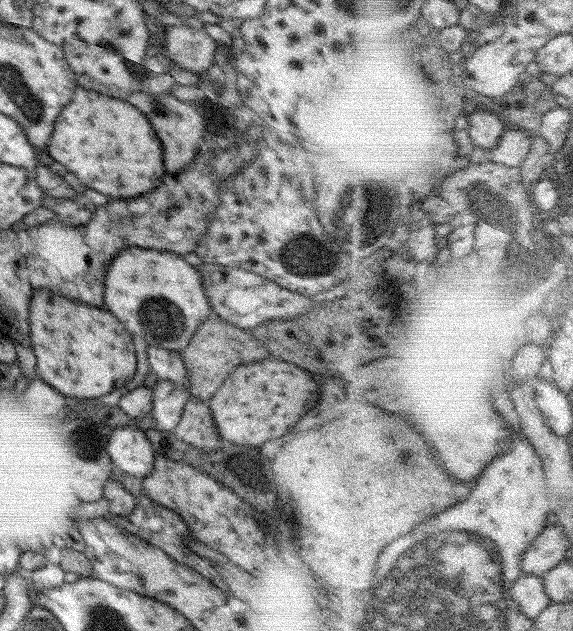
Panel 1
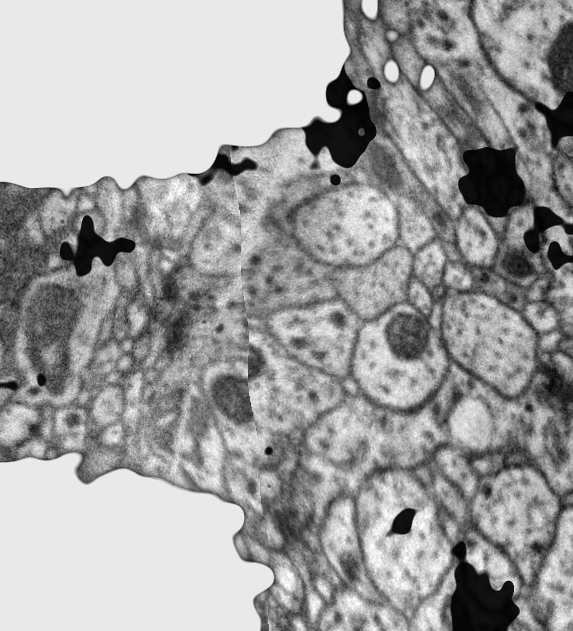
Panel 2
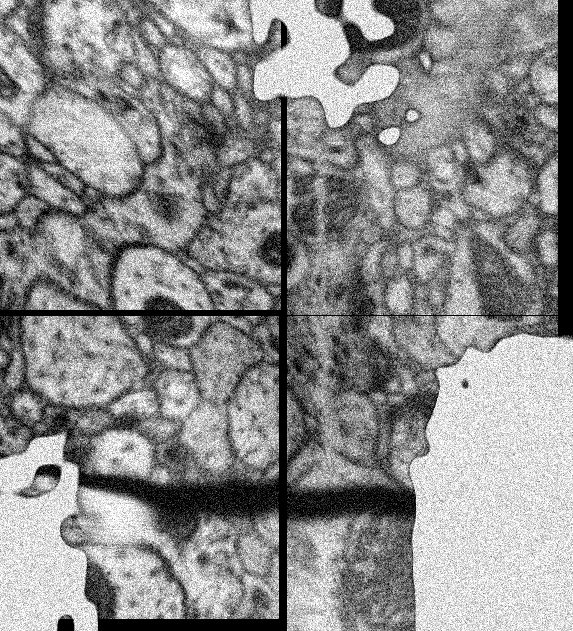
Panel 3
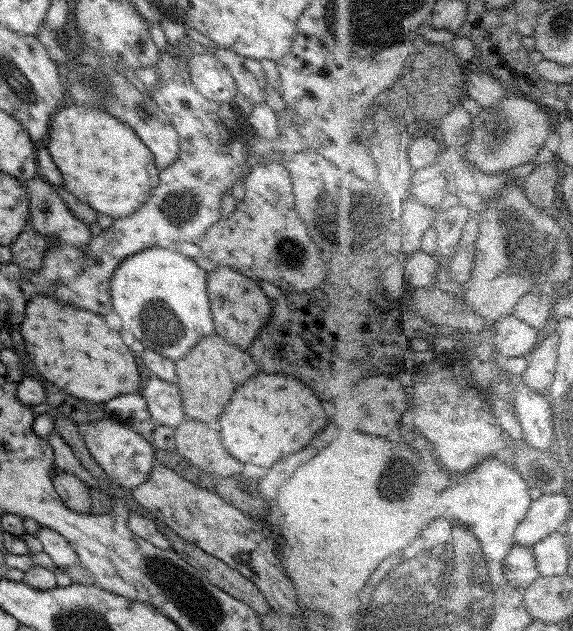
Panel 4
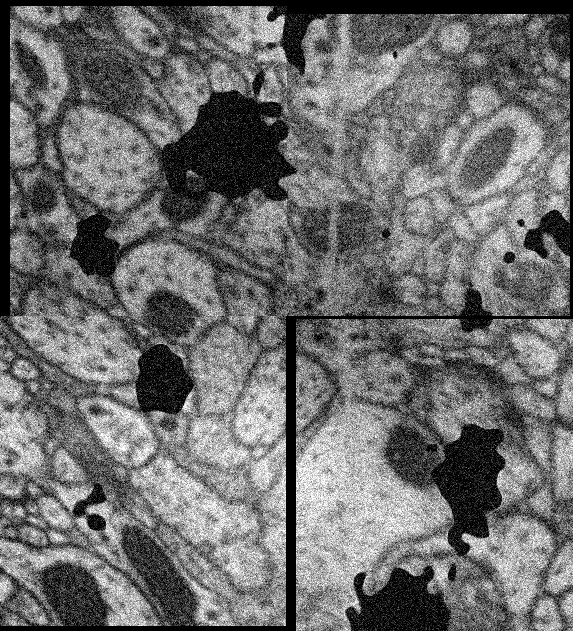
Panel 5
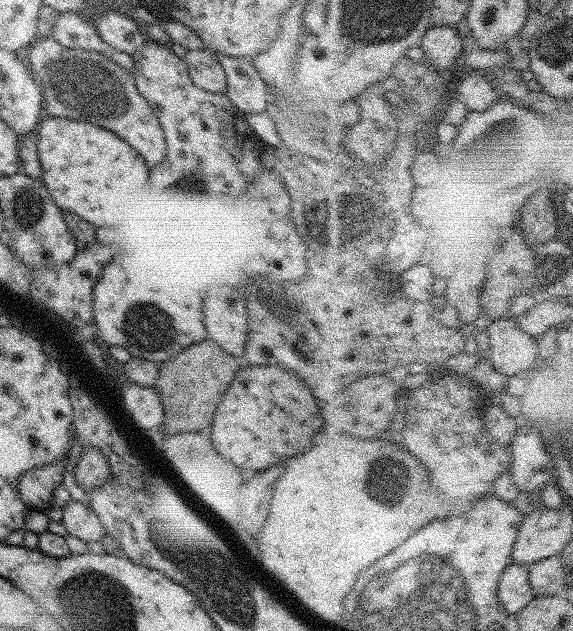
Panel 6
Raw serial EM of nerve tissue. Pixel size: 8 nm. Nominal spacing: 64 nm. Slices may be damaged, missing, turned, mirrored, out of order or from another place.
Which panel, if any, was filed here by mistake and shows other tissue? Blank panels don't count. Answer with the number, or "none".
none

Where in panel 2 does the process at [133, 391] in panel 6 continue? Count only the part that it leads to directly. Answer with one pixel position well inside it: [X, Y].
[428, 265]

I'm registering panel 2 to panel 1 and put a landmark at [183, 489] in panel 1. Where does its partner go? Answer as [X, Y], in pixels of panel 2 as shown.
[446, 182]

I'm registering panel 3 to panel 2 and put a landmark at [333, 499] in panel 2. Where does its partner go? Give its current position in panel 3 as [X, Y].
[161, 162]

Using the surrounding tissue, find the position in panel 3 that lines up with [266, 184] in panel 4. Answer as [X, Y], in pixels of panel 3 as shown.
[249, 189]

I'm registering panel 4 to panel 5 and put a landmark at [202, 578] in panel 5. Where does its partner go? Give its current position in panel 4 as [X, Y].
[235, 592]

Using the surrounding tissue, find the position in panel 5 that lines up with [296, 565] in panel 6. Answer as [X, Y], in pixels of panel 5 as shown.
[317, 530]

